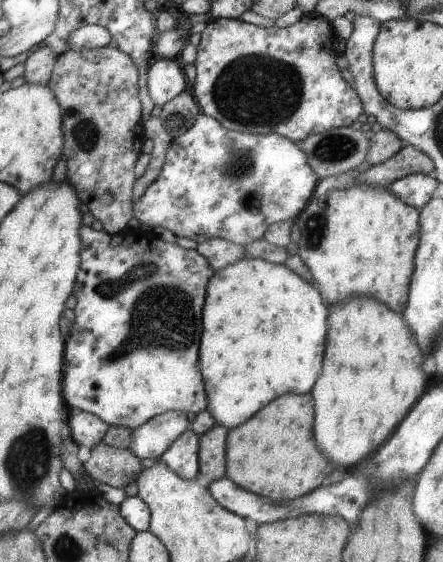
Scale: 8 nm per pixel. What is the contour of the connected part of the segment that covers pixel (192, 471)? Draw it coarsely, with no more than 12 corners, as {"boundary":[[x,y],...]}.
{"boundary":[[187,429],[162,454],[175,474],[200,477],[200,435]]}

